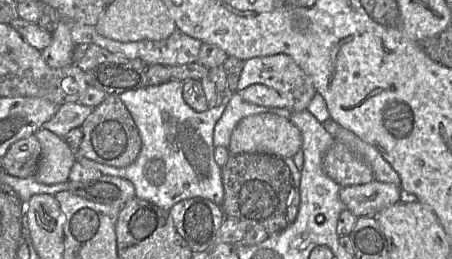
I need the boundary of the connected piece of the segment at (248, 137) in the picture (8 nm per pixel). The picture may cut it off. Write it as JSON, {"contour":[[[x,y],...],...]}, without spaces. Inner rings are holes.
{"contour":[[[259,113],[237,124],[227,149],[230,154],[266,153],[290,158],[301,147],[301,132],[290,120],[274,113]]]}

